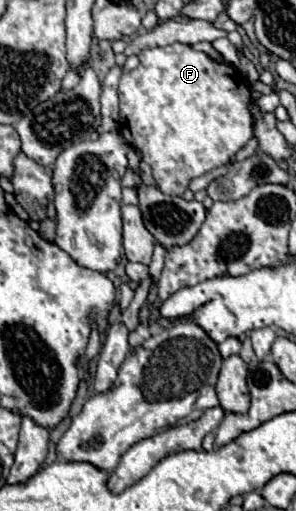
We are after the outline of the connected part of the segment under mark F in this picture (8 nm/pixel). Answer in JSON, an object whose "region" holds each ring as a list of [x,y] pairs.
{"region":[[[175,42],[147,48],[139,52],[139,66],[123,74],[119,82],[119,132],[151,166],[159,190],[169,196],[181,196],[189,180],[229,162],[253,136],[253,116],[247,110],[251,104],[249,92],[249,82],[235,68],[215,62],[187,44]]]}

